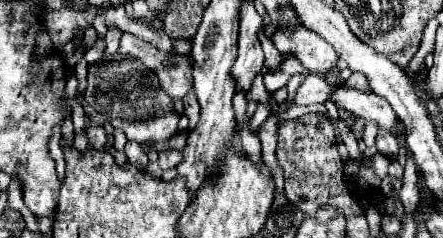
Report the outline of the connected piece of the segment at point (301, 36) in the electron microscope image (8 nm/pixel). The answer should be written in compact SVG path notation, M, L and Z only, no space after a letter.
M280 26L278 32L272 34L272 42L280 54L296 56L302 66L306 66L314 74L326 74L336 68L336 52L334 48L316 36L316 32L308 32L306 28L290 28Z

